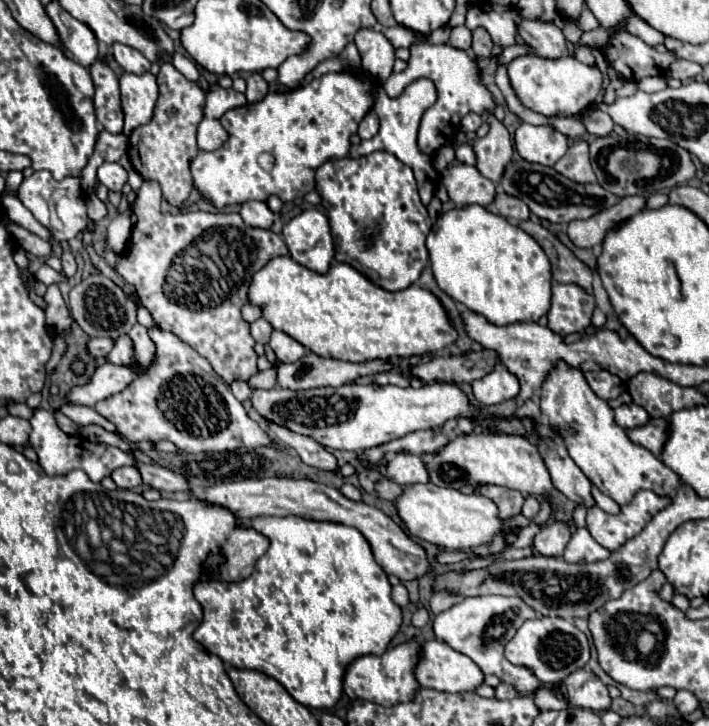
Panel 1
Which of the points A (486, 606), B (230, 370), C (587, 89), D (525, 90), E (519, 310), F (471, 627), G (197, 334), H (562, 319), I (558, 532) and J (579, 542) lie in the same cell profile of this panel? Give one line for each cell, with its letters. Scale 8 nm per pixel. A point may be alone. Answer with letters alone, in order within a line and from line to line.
A F
B G
C D
E
H
I
J

